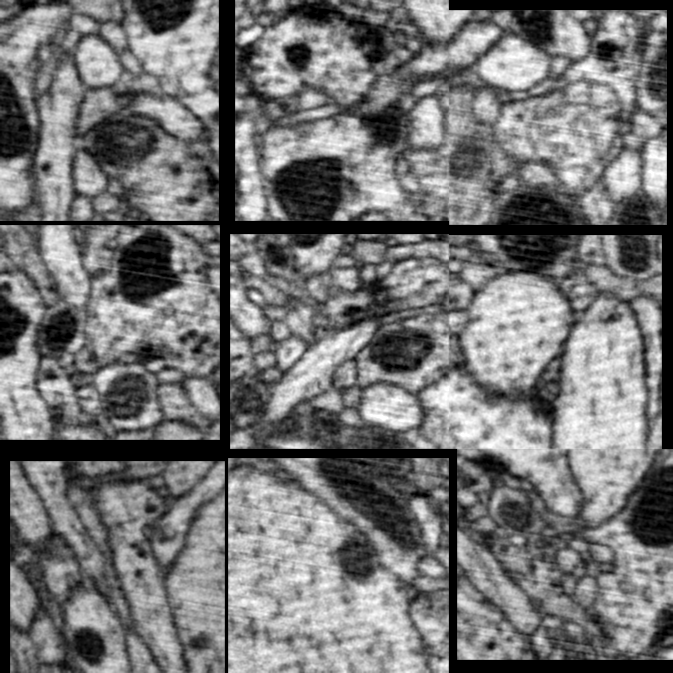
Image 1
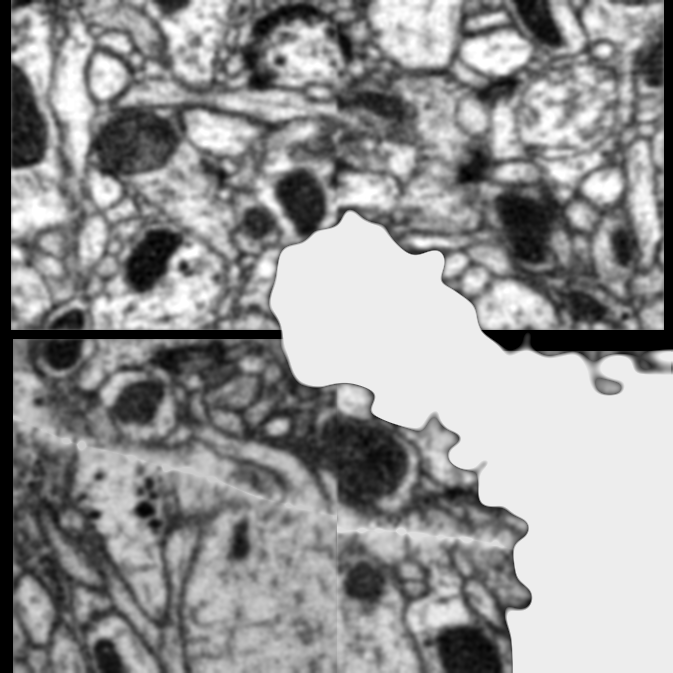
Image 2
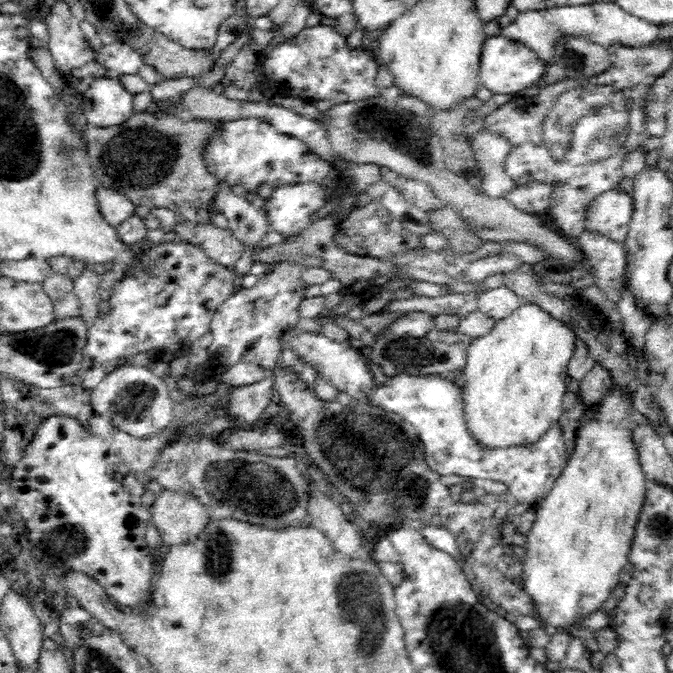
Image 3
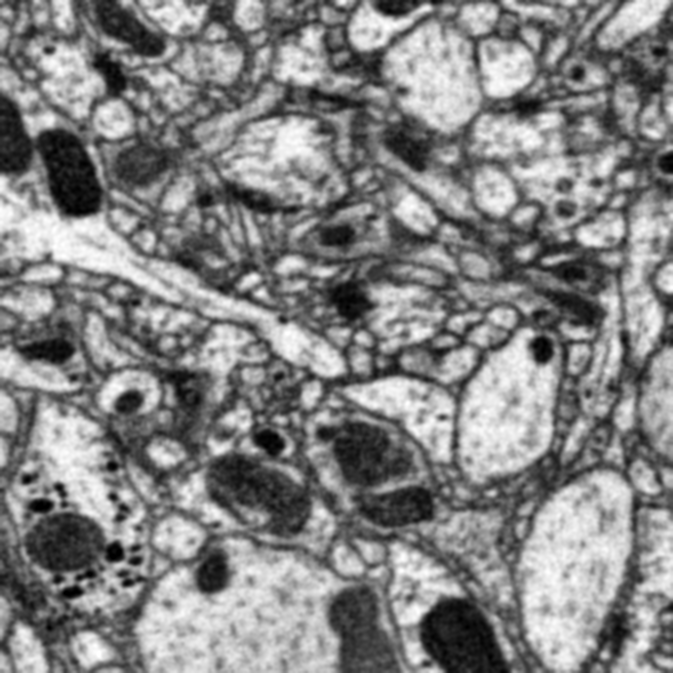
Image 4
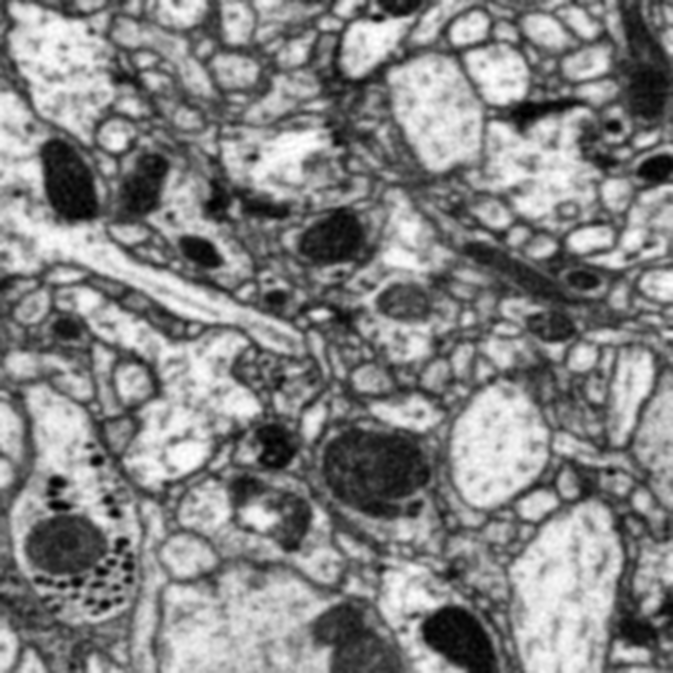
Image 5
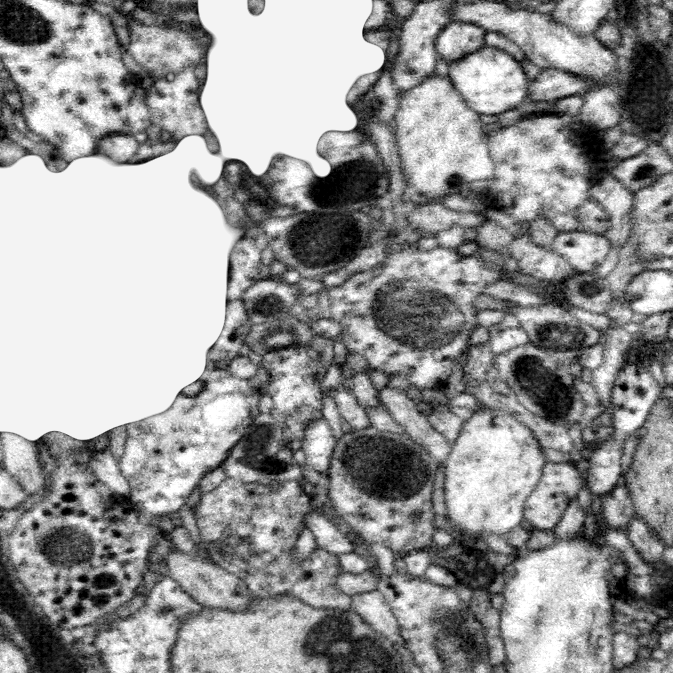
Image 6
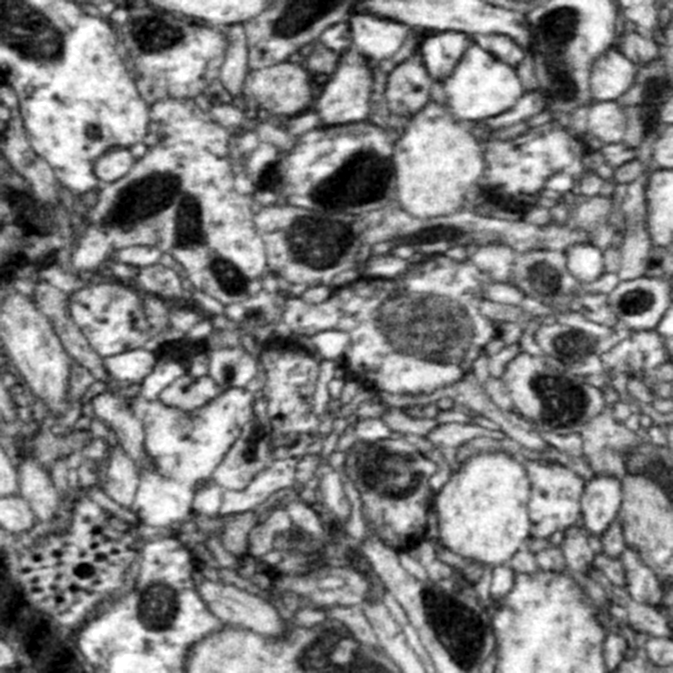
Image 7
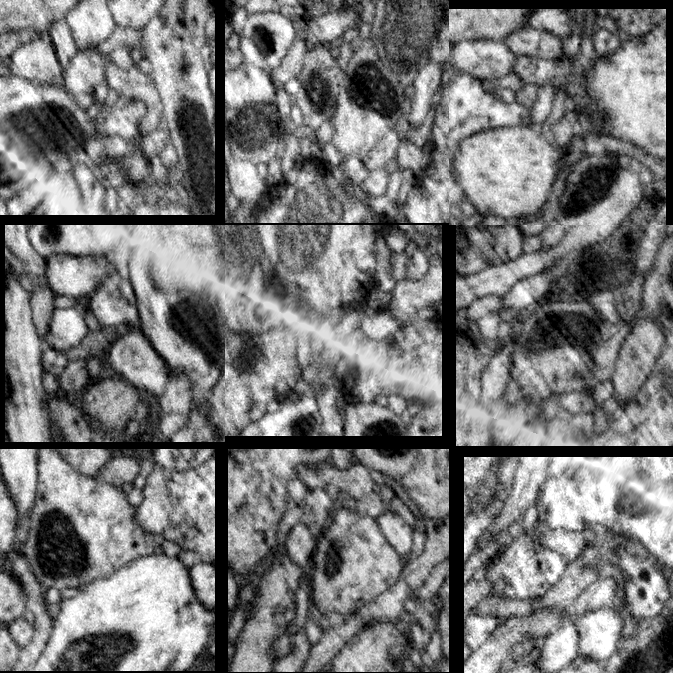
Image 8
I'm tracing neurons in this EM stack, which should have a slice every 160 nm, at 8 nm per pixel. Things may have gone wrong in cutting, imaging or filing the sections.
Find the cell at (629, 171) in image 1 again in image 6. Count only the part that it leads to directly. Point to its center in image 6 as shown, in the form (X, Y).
(584, 251)

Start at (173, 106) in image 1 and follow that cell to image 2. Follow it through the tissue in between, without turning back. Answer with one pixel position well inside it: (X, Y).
(225, 134)

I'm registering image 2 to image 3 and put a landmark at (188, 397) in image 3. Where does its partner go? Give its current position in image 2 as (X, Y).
(192, 397)

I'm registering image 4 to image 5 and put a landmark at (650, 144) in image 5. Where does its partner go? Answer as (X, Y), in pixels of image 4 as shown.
(650, 144)

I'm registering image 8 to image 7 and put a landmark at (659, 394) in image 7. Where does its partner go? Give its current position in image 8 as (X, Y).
(346, 2)

